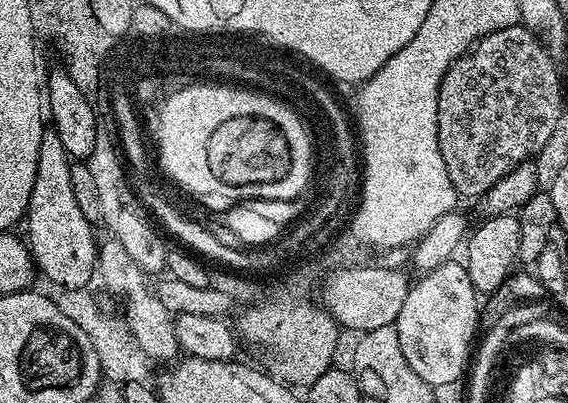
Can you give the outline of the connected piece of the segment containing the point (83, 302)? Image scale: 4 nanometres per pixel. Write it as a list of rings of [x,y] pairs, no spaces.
[[[61,289],[53,295],[53,302],[58,305],[58,310],[66,316],[68,322],[83,336],[89,338],[95,354],[100,358],[100,366],[106,374],[107,381],[114,384],[125,384],[130,381],[141,381],[150,359],[142,352],[142,346],[126,326],[118,326],[109,314],[96,302],[94,295],[89,293],[89,289],[66,290]]]

